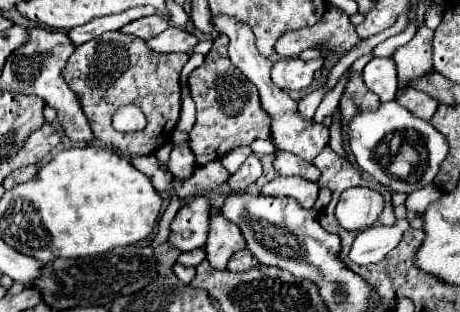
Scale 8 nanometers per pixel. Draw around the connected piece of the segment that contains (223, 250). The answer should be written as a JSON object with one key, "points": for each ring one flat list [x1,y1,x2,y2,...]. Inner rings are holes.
{"points":[[220,214,210,218,210,234,204,250,206,250,206,260,212,264,212,268,224,270,228,258,244,246,246,246,244,236,236,224,228,222]]}

